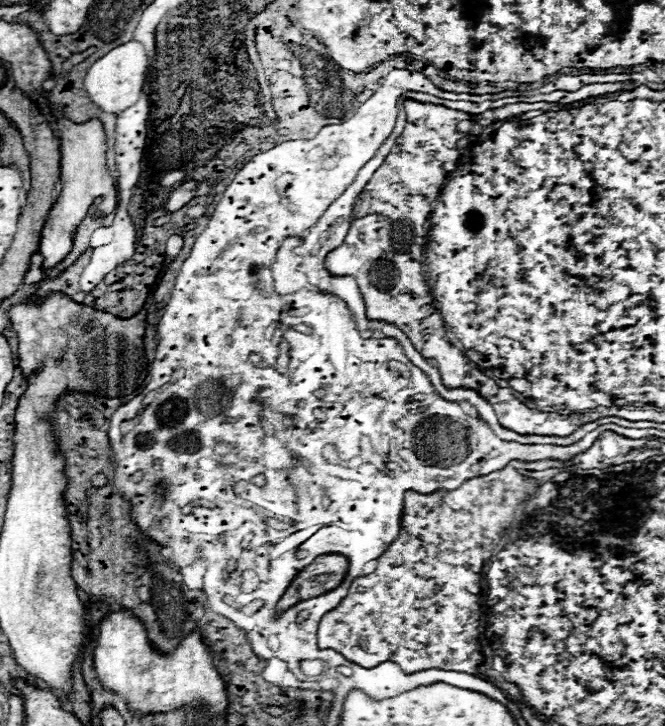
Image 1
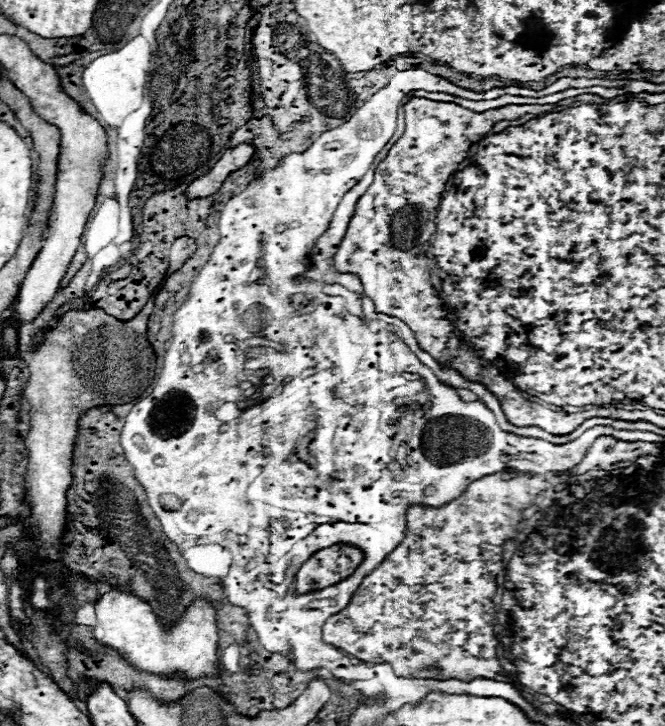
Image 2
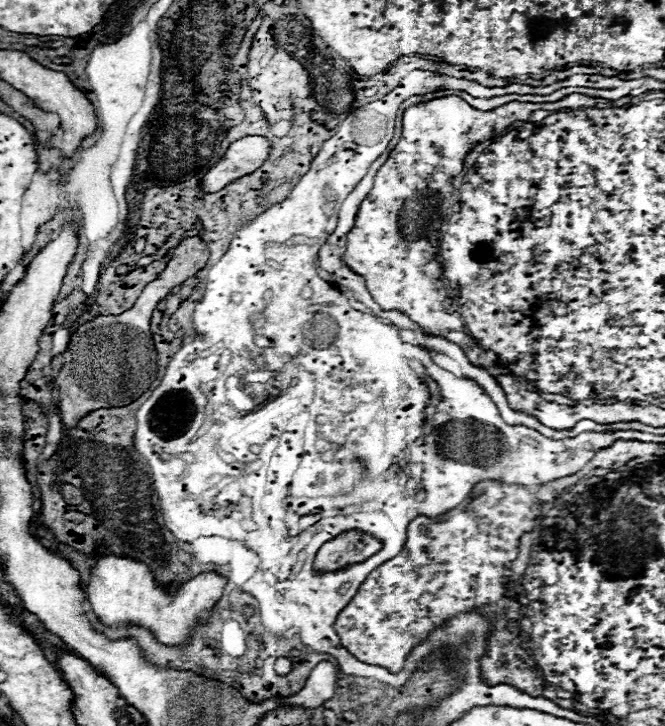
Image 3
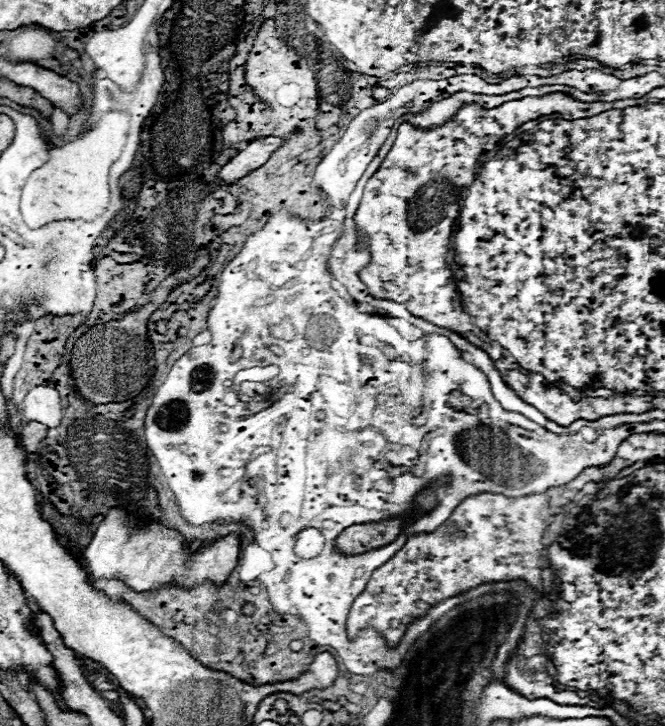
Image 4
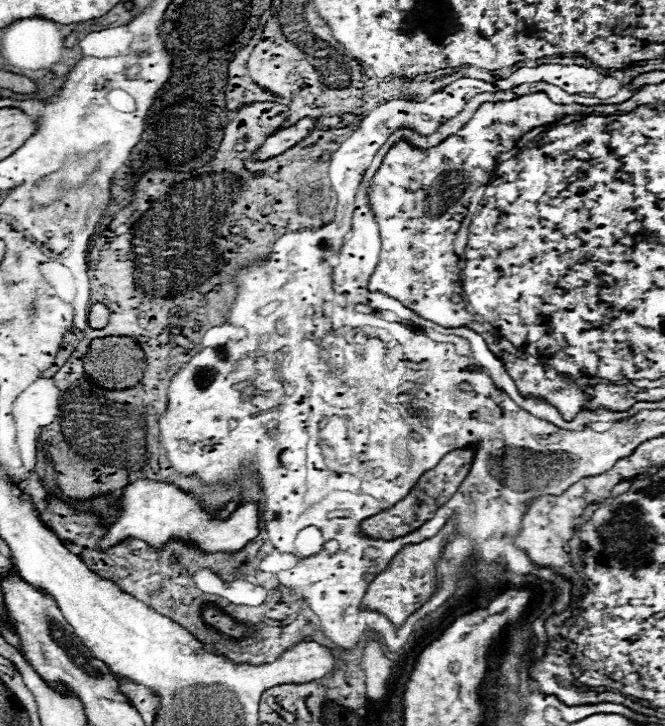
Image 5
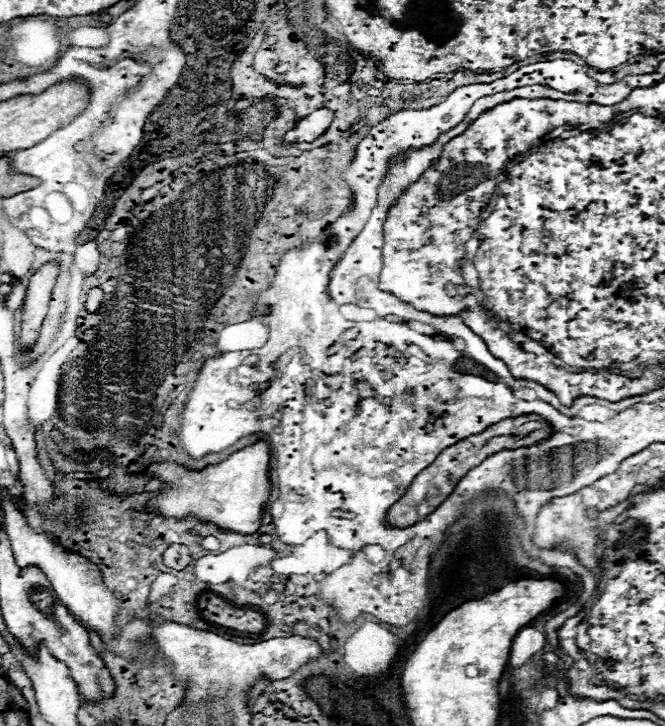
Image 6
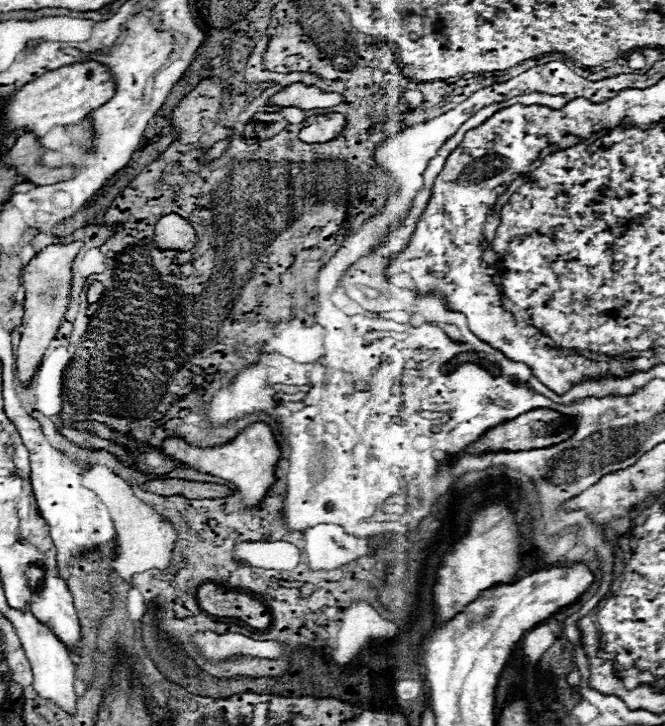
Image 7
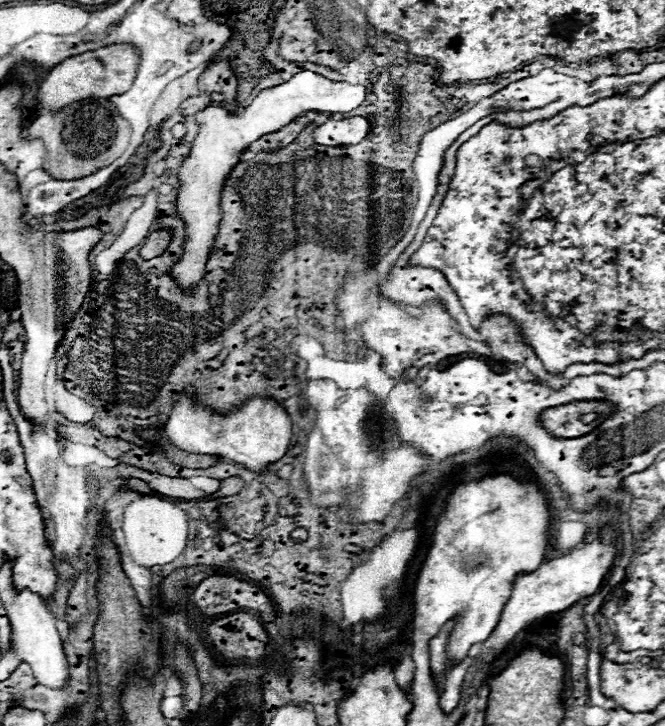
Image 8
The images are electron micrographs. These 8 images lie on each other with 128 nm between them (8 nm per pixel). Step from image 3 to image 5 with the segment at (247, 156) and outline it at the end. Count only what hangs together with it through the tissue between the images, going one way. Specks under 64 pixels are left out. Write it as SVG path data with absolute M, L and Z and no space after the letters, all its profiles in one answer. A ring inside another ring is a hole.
M302 118L300 122L296 122L284 130L278 130L262 144L262 148L256 152L254 158L264 160L264 158L272 158L272 156L286 152L288 148L292 148L300 140L304 140L314 130L314 126L316 126L316 118Z

